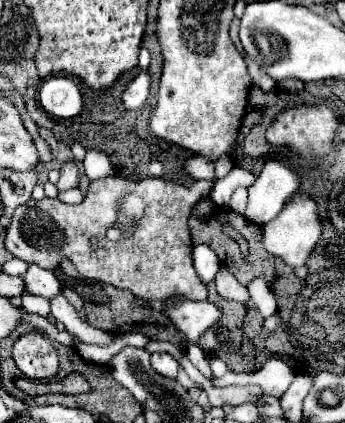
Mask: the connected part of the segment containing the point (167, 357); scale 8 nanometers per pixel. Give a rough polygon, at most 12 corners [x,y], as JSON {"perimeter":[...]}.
{"perimeter":[[152,353],[156,373],[176,379],[180,365],[170,353]]}

